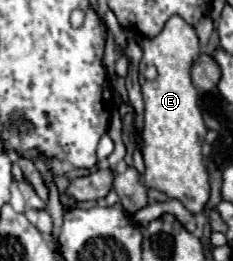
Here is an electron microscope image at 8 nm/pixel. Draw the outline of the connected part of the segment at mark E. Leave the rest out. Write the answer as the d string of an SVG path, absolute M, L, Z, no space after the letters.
M172 16L164 30L156 38L142 38L142 50L144 50L144 64L152 64L158 70L158 78L152 82L142 82L142 96L144 96L144 162L146 170L142 174L142 184L146 188L154 188L164 192L168 198L180 200L186 210L190 210L194 216L200 214L208 202L208 174L202 164L202 142L208 132L202 112L199 107L199 94L192 86L190 80L190 68L200 56L200 44L198 36L192 26L188 26L180 16Z

